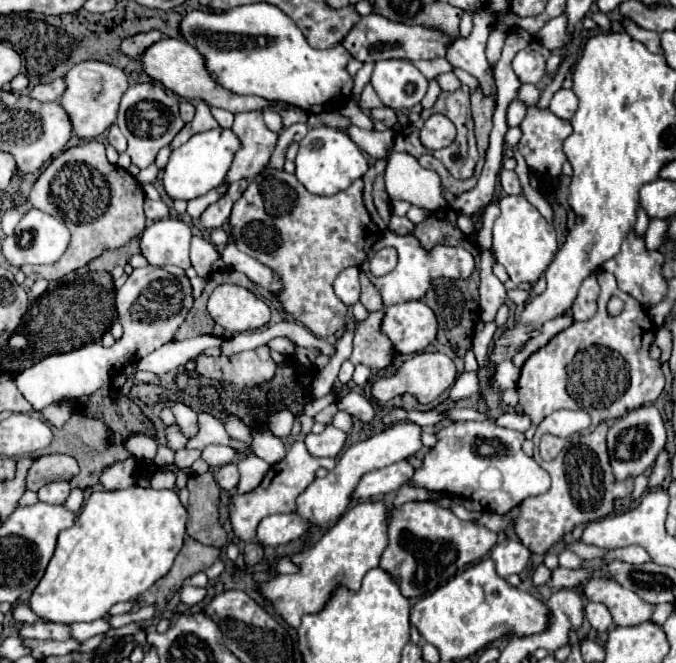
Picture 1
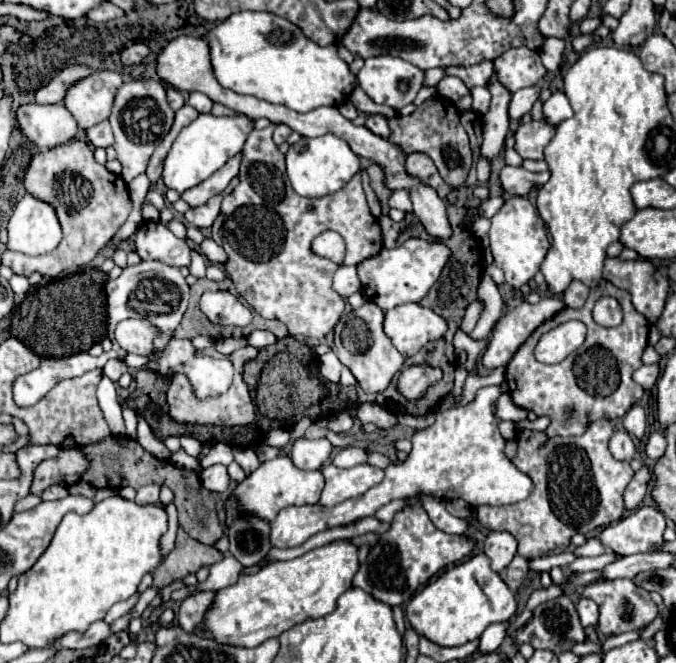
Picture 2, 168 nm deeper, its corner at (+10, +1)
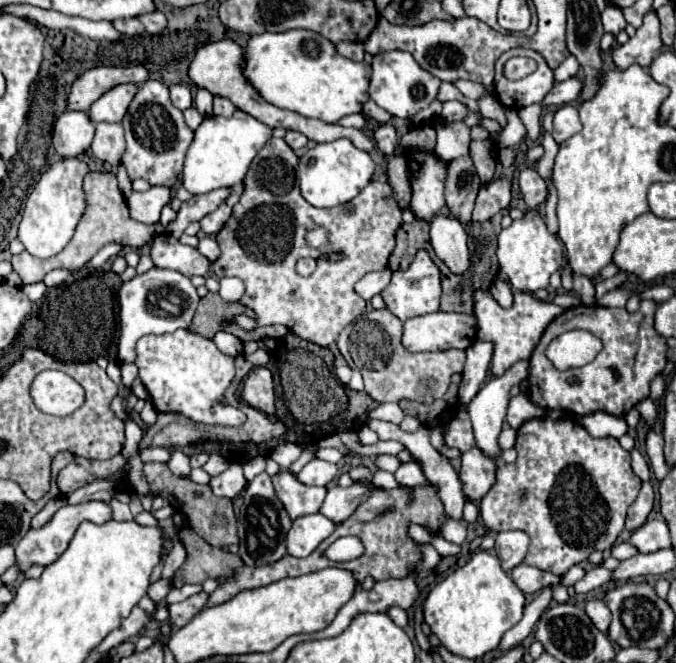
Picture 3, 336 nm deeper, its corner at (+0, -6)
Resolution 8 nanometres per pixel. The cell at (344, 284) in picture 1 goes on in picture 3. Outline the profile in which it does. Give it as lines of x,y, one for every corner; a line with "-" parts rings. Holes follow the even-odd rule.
390,267
382,269
382,271
368,273
368,275
364,275
364,277
356,283
356,293
358,293
362,299
370,301
374,295
378,295
378,293
384,291
384,287
390,283
390,279
392,279
392,269
390,269

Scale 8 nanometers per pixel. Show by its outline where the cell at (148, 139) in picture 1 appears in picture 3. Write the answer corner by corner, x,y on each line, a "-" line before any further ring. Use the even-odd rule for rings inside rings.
152,79
142,83
122,119
122,127
126,131
126,153
122,155
122,165
126,167
128,177
132,181
146,179
150,185
174,187
182,173
184,155
194,139
194,131
186,125
182,111
170,103
168,87
162,81

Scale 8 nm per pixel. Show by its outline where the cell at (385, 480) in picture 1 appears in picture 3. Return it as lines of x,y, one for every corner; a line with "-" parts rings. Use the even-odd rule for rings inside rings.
354,483
352,487
344,489
344,487
334,485
328,489
328,495
320,507
320,513
338,525
346,521
352,515
352,511
356,511
356,503
360,503
360,499
364,499
364,495
372,491
372,487
374,485

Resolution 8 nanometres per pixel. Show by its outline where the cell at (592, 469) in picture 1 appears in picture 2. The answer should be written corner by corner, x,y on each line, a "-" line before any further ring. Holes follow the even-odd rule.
608,420
590,424
582,436
558,436
546,442
544,436
536,442
532,430
522,430
516,438
518,456
512,462
532,478
534,492
526,500
510,506
476,508
478,522
488,530
510,532
518,540
518,554
530,560
566,550
576,532
590,534
596,528
620,520
626,510
624,490
634,470
628,462
618,462
610,456
608,440
612,434
614,428

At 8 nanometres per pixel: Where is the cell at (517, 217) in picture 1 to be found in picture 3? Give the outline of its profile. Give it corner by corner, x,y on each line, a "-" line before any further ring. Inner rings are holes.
528,211
522,219
500,231
496,253
500,261
500,271
508,275
512,289
524,293
534,293
540,287
548,287
550,275
564,265
562,241
546,229
544,219
536,211

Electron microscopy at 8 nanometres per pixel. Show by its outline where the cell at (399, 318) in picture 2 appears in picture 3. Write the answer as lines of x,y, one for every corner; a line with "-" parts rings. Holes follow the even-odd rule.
428,313
404,323
402,343
408,351
468,349
476,339
476,319
466,313

